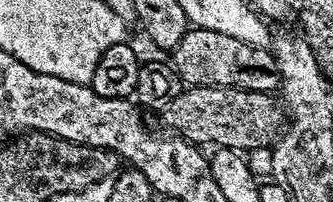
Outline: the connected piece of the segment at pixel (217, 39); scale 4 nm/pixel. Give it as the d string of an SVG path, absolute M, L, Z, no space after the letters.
M190 26L183 39L173 47L171 66L182 84L190 87L229 86L273 93L281 85L272 50L255 48L243 41L235 41L235 37L227 37L227 33L215 33L202 27Z

